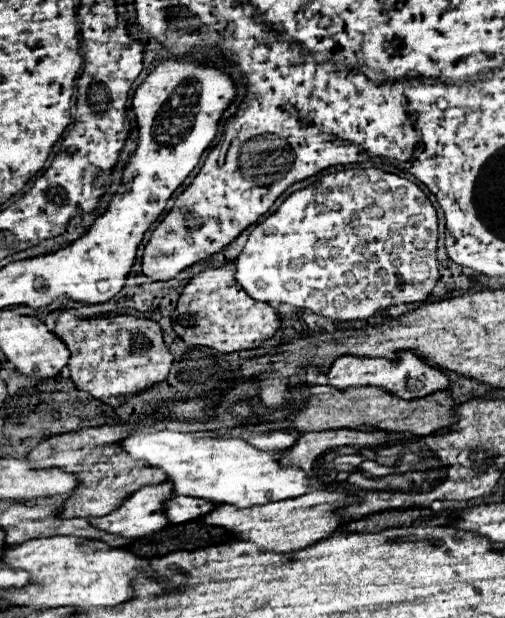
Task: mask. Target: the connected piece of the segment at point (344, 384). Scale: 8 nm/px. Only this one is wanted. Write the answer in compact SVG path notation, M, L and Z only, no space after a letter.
M400 352L396 360L388 358L358 358L356 364L332 364L332 368L326 372L328 384L334 388L350 388L350 386L378 386L388 390L390 394L398 398L422 398L428 396L430 392L436 390L446 390L448 388L448 378L440 368L434 368L426 364L420 356L414 352Z

